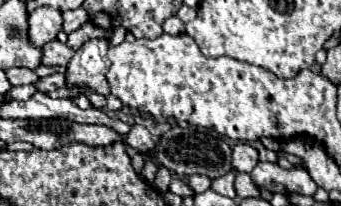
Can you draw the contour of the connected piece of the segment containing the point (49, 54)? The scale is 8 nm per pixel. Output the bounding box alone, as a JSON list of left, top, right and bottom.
[41,40,75,66]

